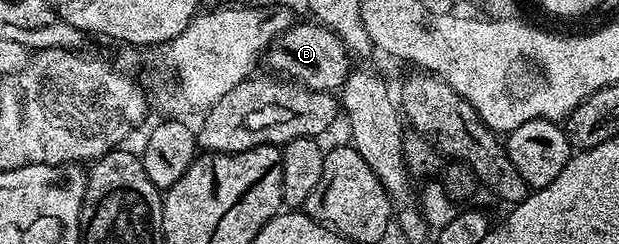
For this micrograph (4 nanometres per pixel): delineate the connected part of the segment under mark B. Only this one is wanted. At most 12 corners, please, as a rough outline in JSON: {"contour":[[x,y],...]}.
{"contour":[[295,22],[264,56],[313,91],[346,86],[352,56],[335,31]]}

